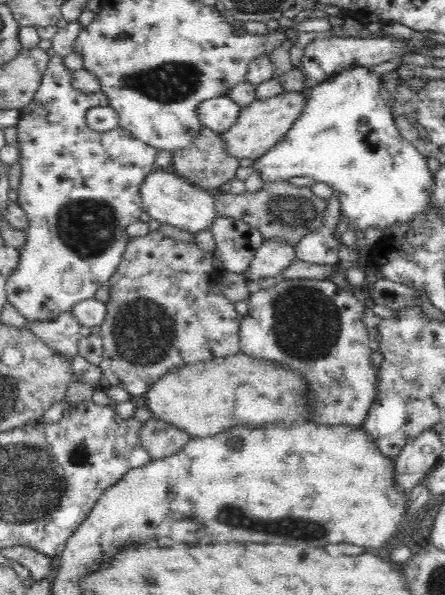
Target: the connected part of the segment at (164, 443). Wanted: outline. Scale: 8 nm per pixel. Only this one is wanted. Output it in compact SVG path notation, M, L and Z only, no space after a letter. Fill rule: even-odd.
M155 417L140 424L136 442L143 451L153 458L163 458L179 452L189 436L178 428L168 425Z

